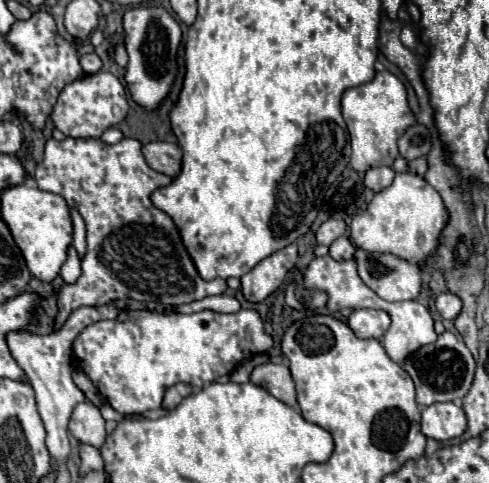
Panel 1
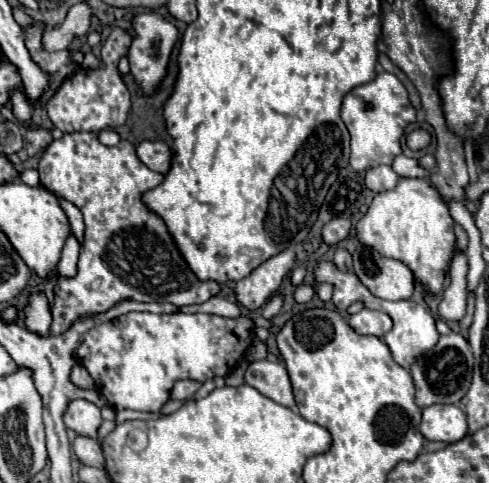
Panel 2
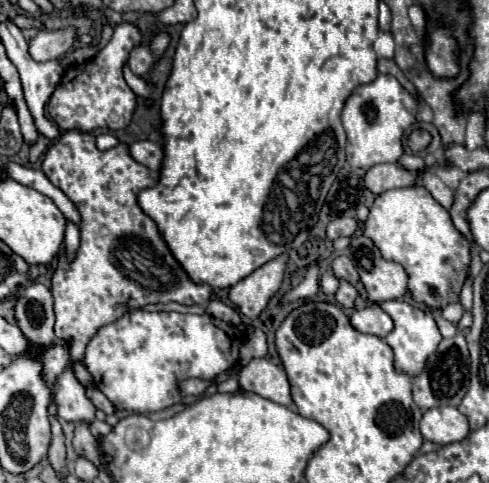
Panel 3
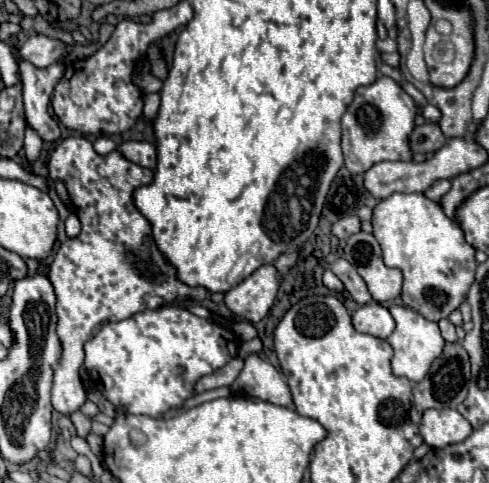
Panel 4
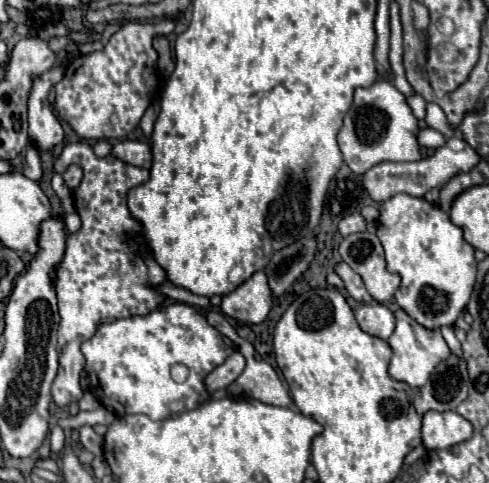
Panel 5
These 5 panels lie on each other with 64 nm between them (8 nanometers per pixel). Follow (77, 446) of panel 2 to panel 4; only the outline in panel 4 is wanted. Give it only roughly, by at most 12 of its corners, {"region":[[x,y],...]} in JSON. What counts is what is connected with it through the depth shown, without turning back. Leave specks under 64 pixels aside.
{"region":[[74,412],[70,416],[76,434],[86,438],[90,434],[90,418]]}

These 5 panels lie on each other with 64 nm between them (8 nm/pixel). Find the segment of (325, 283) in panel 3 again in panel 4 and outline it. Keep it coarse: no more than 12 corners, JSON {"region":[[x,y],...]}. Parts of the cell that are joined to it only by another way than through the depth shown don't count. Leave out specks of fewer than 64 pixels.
{"region":[[329,269],[322,281],[330,291],[344,289],[341,280]]}

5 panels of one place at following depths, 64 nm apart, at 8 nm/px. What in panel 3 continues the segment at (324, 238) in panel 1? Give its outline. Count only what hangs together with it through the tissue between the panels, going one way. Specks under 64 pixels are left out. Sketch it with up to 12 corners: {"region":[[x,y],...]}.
{"region":[[336,218],[328,224],[326,236],[336,240],[356,232],[354,218]]}

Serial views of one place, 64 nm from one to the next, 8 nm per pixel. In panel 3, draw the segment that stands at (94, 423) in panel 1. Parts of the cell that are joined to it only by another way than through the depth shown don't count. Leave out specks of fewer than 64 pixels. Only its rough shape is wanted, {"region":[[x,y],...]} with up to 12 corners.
{"region":[[72,368],[60,376],[56,402],[66,422],[90,424],[96,406]]}

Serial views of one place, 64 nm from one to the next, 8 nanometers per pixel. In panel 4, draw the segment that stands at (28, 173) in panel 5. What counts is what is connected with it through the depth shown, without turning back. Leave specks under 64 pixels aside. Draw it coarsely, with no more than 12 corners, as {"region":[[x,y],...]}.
{"region":[[26,124],[24,150],[32,164],[42,148],[42,138]]}

